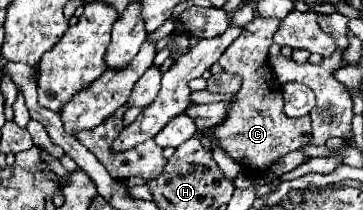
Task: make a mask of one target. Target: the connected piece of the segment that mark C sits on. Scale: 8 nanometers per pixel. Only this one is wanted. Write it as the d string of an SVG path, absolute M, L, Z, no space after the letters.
M254 17L248 25L244 25L240 37L222 53L220 61L212 65L212 73L226 71L240 75L242 89L236 93L232 101L228 121L214 129L214 135L220 147L242 167L270 167L280 155L296 151L312 141L310 117L292 119L284 113L284 101L280 93L280 83L274 77L272 67L268 65L268 47L272 45L272 37L280 25L280 19L264 19Z

